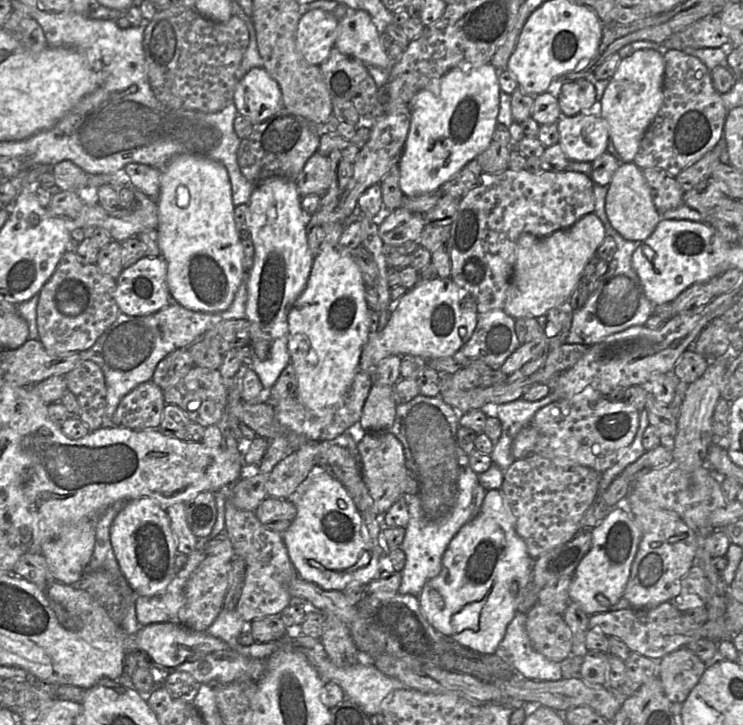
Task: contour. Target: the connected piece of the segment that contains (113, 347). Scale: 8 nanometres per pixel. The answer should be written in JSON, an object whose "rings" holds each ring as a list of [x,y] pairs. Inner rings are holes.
{"rings":[[[250,272],[243,273],[241,284],[227,310],[213,313],[191,311],[171,297],[164,308],[150,315],[129,316],[120,313],[92,347],[79,352],[82,360],[95,362],[104,374],[107,388],[105,425],[113,425],[111,418],[121,399],[139,384],[150,381],[157,364],[165,356],[174,350],[187,348],[223,321],[240,320],[246,317],[249,276]]]}

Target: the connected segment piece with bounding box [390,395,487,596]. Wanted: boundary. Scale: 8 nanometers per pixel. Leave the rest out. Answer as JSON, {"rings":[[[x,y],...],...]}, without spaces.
{"rings":[[[417,395],[409,402],[396,404],[395,410],[396,410],[395,419],[393,425],[390,428],[390,433],[395,435],[395,437],[401,442],[404,450],[406,468],[408,474],[416,479],[418,485],[418,489],[415,494],[405,495],[407,496],[409,521],[405,527],[406,532],[405,532],[404,540],[400,545],[400,548],[405,553],[405,564],[403,570],[401,571],[402,579],[397,592],[400,594],[411,594],[414,596],[419,596],[425,584],[430,579],[434,578],[440,573],[442,567],[442,557],[446,549],[450,545],[452,539],[457,535],[457,533],[466,523],[473,520],[479,514],[487,490],[485,490],[484,487],[480,484],[478,474],[476,474],[470,467],[469,456],[462,450],[458,442],[458,438],[457,438],[457,429],[459,426],[458,420],[460,415],[462,415],[465,412],[460,412],[459,414],[458,411],[455,411],[450,405],[445,403],[440,396],[428,397],[425,395]]]}

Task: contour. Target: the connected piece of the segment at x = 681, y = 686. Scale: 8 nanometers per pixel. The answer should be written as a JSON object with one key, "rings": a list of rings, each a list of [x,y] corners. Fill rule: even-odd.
{"rings":[[[687,647],[675,650],[657,664],[656,676],[671,703],[683,703],[691,690],[698,684],[707,668]]]}

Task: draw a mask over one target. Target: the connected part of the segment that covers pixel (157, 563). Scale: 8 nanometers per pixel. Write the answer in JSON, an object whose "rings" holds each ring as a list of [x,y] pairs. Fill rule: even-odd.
{"rings":[[[152,498],[127,501],[110,527],[114,555],[129,585],[141,596],[156,596],[165,591],[177,573],[175,555],[179,551],[168,515]]]}

